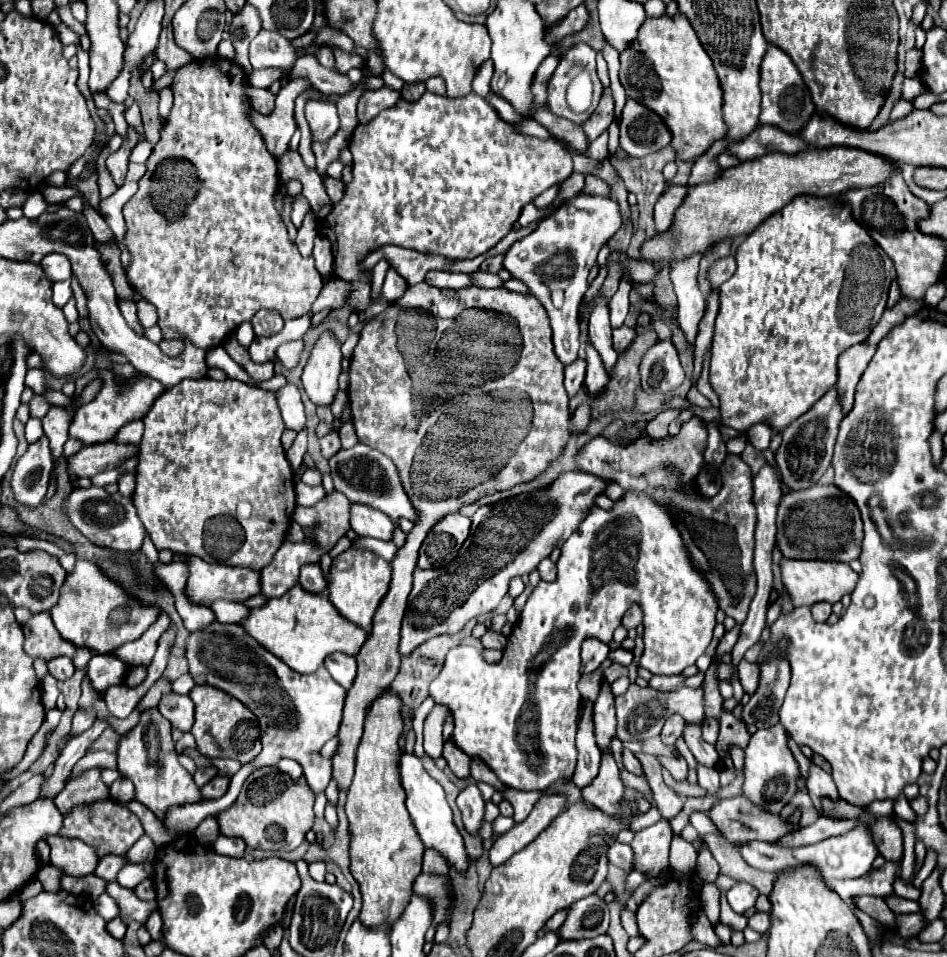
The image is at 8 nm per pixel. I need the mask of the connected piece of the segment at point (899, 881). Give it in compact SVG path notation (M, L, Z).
M900 869L894 881L894 892L897 896L910 900L918 900L921 893L918 888L912 884L908 884L908 882L901 877Z

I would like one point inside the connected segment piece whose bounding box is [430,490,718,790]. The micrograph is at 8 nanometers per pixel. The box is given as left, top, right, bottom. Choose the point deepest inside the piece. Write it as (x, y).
(524, 709)

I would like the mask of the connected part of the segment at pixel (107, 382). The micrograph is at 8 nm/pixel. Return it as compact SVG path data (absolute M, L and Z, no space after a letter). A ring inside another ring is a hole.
M100 358L96 362L96 366L102 370L100 378L104 380L104 386L92 402L88 402L76 410L74 418L70 420L70 428L68 428L68 436L82 442L82 444L98 444L98 442L112 440L116 430L120 430L126 422L144 418L146 412L150 410L150 406L154 404L154 400L164 392L164 386L160 382L156 382L152 378L144 378L142 382L134 382L134 386L126 386L126 394L122 394L118 390L118 386L114 386L114 374L108 372L110 362Z

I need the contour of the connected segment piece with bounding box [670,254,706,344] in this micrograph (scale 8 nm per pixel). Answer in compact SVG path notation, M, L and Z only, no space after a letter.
M694 254L694 258L688 258L686 262L672 262L670 268L670 280L674 284L674 292L678 296L678 324L682 332L686 334L686 340L690 344L696 342L698 336L698 324L704 316L704 298L698 290L698 262L700 254Z

